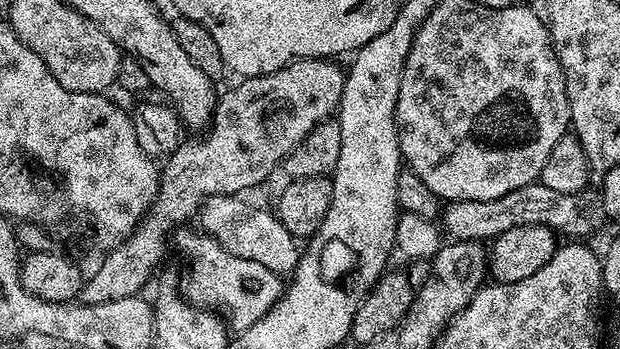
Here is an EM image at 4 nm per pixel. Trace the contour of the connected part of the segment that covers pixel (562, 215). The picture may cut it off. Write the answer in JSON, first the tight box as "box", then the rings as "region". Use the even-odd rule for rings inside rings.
{"box":[440,182,604,242],"region":[[[541,182],[520,186],[520,190],[512,190],[500,198],[492,198],[484,202],[455,200],[447,203],[440,220],[442,224],[446,223],[444,232],[451,241],[477,240],[479,242],[493,241],[494,237],[504,234],[504,230],[529,224],[542,224],[545,228],[554,229],[555,233],[563,237],[566,235],[566,238],[586,238],[582,236],[592,235],[601,224],[604,224],[602,197],[597,191],[556,194],[556,190],[548,190],[548,186],[544,186]]]}

